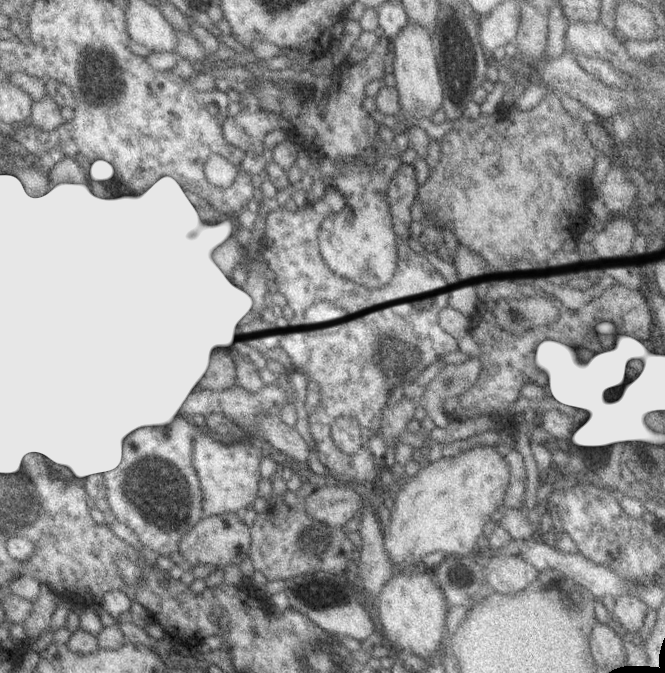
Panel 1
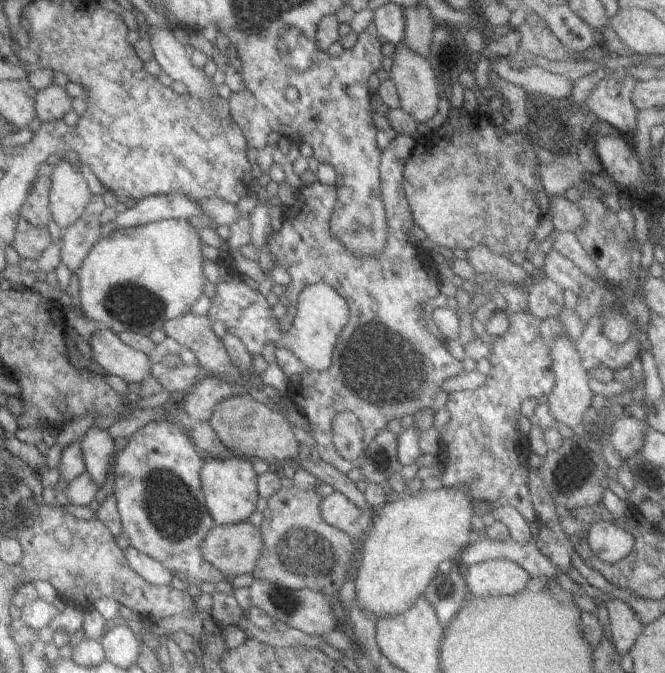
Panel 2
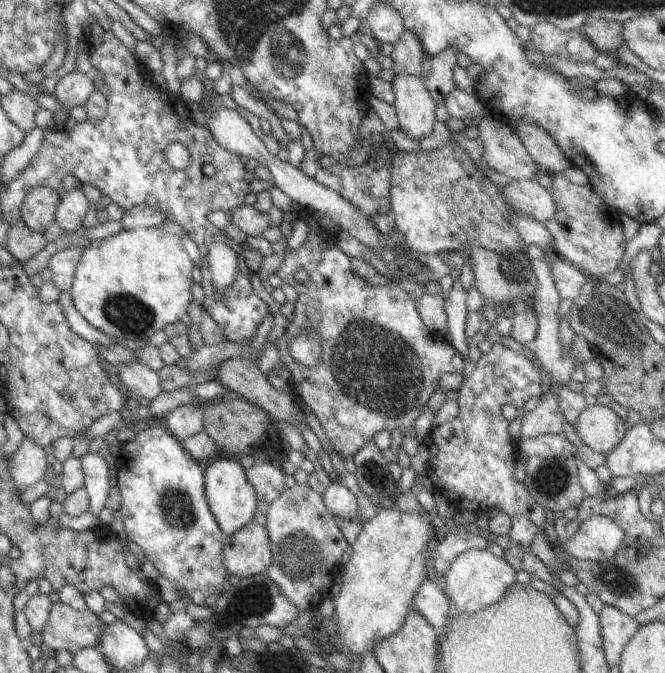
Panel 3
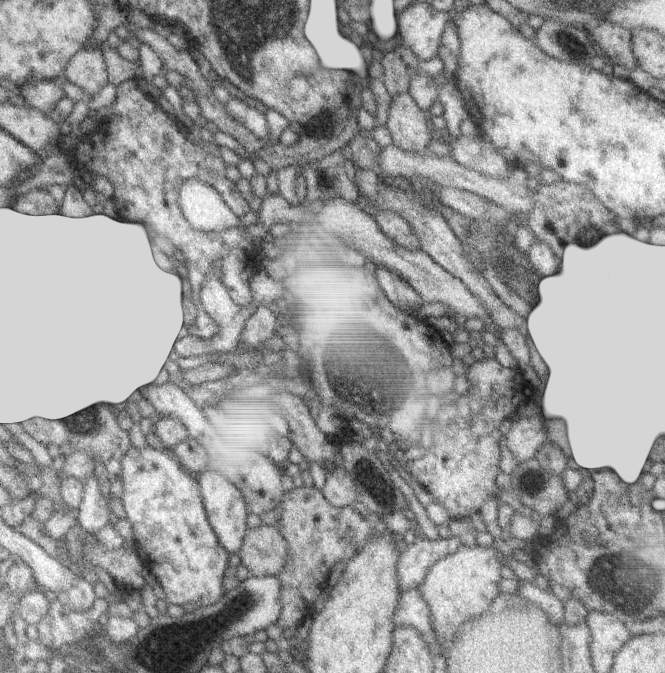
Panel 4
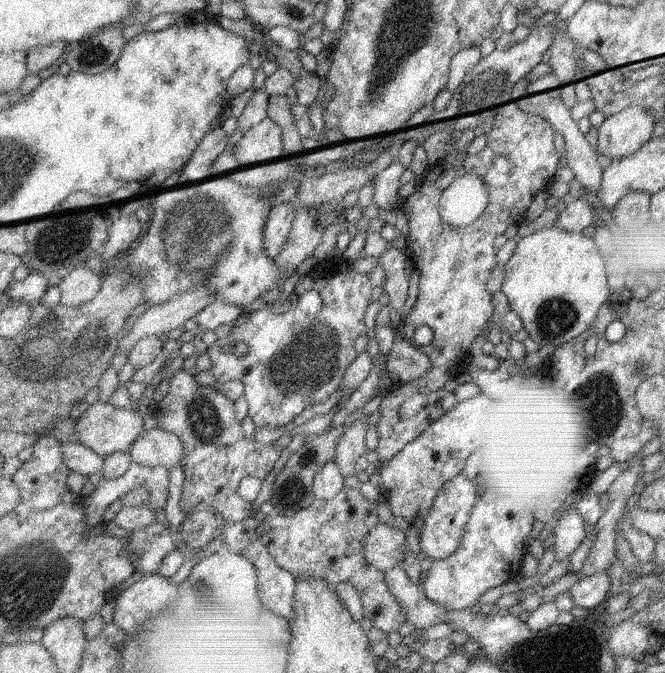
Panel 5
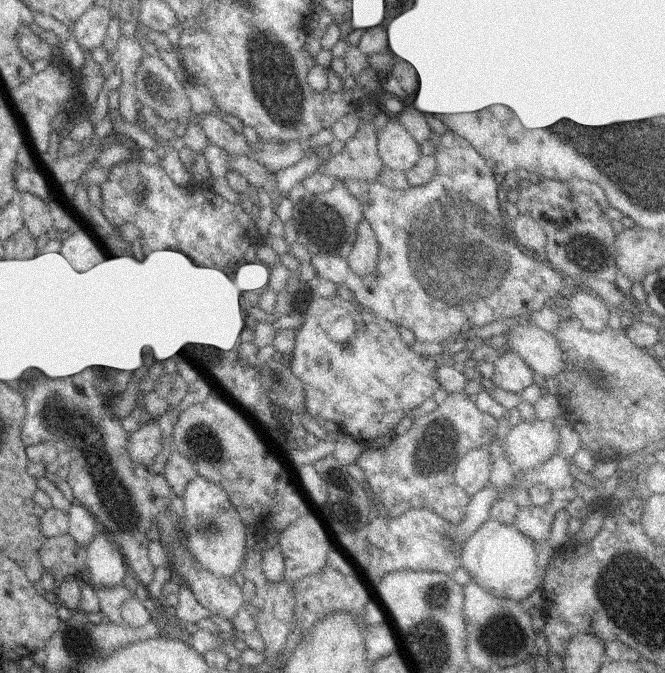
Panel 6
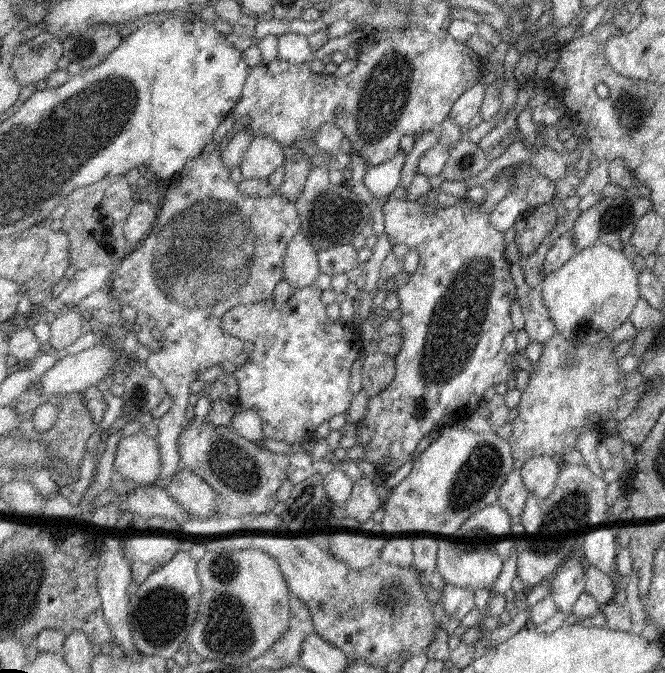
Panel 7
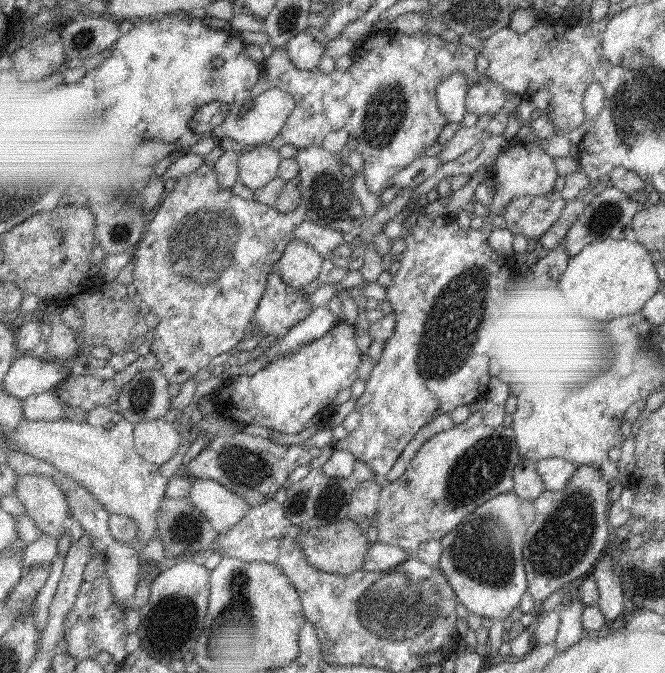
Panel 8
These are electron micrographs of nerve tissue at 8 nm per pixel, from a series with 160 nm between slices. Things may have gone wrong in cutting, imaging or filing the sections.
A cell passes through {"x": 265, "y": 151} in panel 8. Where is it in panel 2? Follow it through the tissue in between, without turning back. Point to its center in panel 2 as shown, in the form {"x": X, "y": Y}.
{"x": 416, "y": 84}

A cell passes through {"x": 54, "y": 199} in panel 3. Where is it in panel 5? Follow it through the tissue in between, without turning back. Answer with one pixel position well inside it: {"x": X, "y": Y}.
{"x": 632, "y": 213}

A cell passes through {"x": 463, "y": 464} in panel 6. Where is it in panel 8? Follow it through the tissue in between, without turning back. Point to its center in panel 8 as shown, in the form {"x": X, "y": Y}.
{"x": 223, "y": 508}

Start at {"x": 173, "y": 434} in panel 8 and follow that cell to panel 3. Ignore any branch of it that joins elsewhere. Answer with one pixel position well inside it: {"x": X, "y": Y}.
{"x": 599, "y": 428}

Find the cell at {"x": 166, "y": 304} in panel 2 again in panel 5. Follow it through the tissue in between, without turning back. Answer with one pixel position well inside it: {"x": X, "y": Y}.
{"x": 555, "y": 281}

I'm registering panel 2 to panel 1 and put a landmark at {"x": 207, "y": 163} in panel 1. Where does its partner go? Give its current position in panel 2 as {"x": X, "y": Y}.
{"x": 205, "y": 153}

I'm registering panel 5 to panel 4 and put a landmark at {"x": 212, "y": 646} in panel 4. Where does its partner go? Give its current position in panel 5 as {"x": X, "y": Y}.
{"x": 451, "y": 643}

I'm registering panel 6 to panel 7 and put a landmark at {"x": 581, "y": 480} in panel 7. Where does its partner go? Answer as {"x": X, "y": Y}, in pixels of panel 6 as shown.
{"x": 88, "y": 464}

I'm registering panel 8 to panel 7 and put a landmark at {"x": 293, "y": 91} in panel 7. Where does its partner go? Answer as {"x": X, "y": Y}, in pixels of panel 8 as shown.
{"x": 293, "y": 87}

